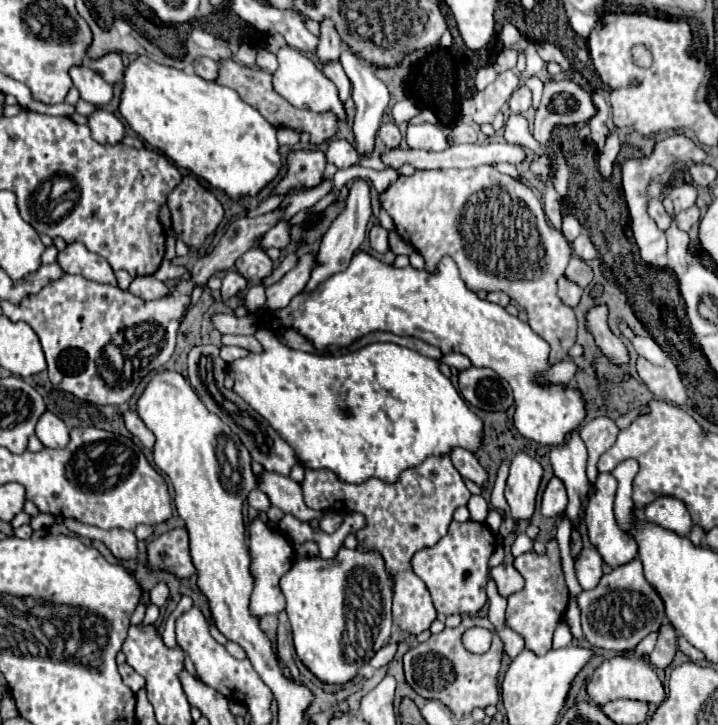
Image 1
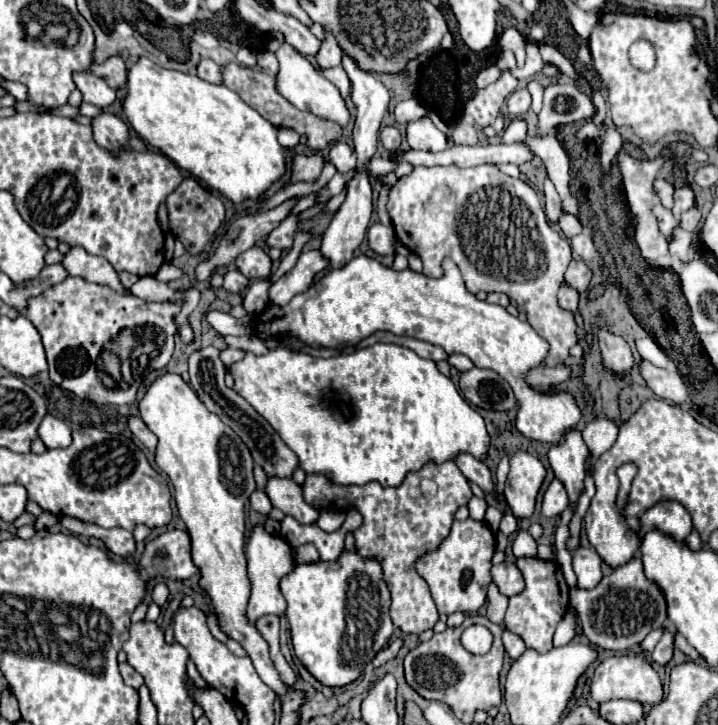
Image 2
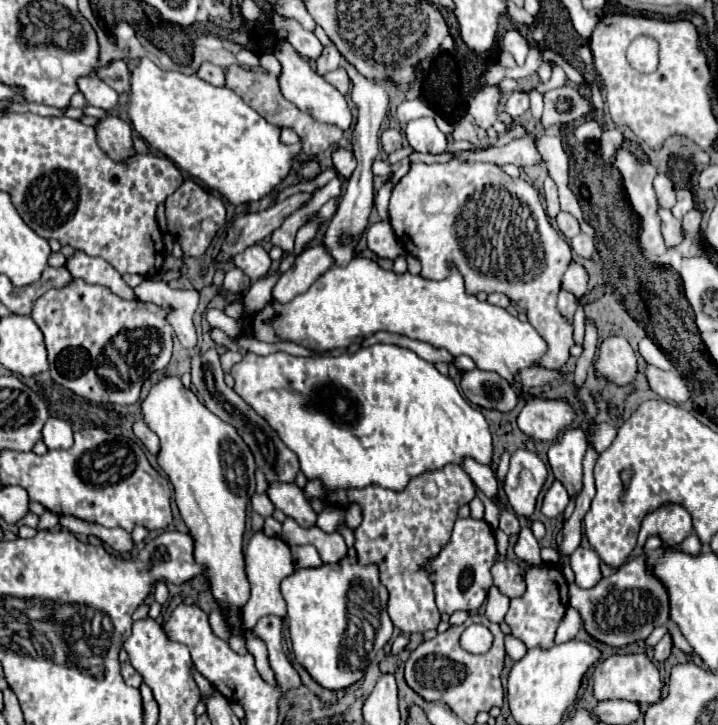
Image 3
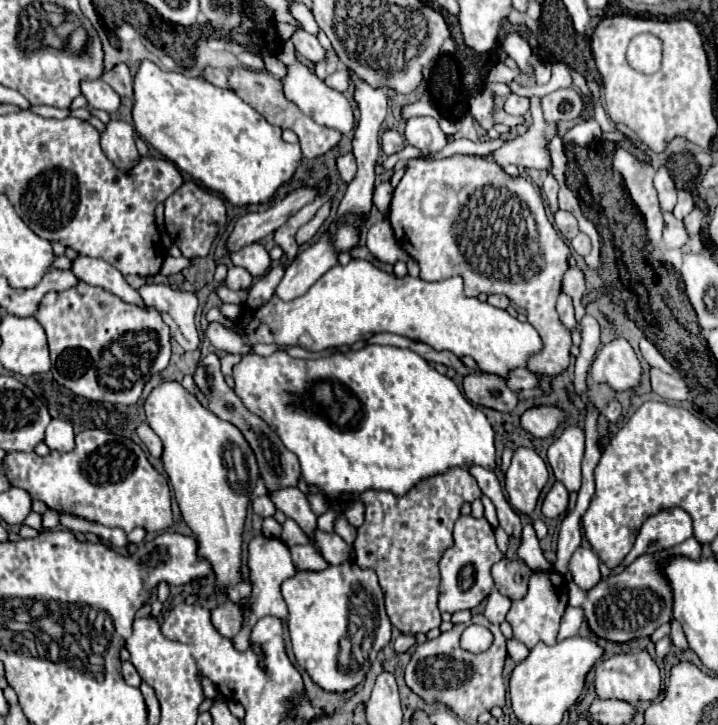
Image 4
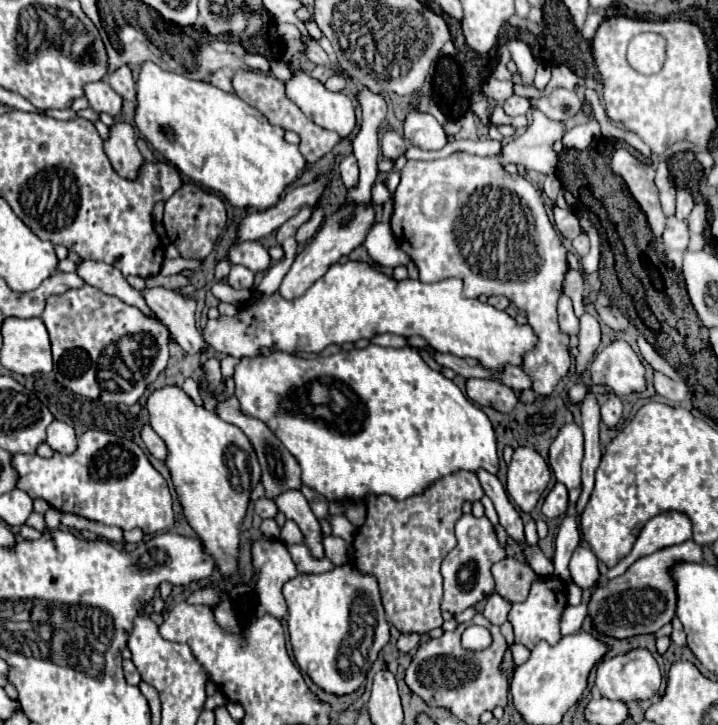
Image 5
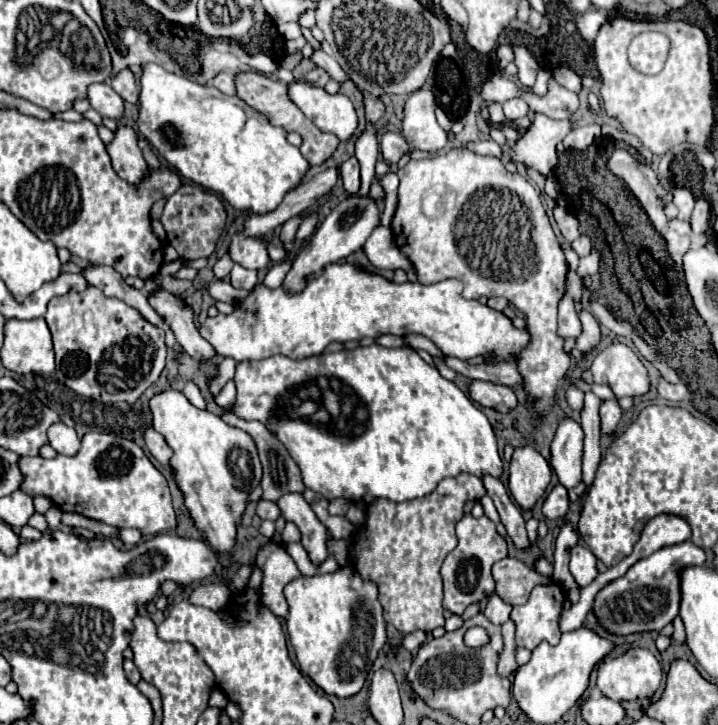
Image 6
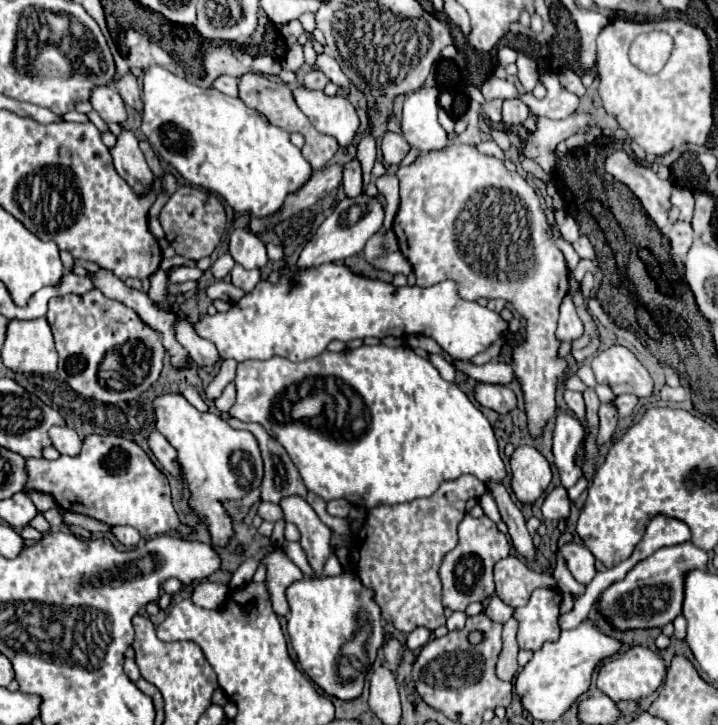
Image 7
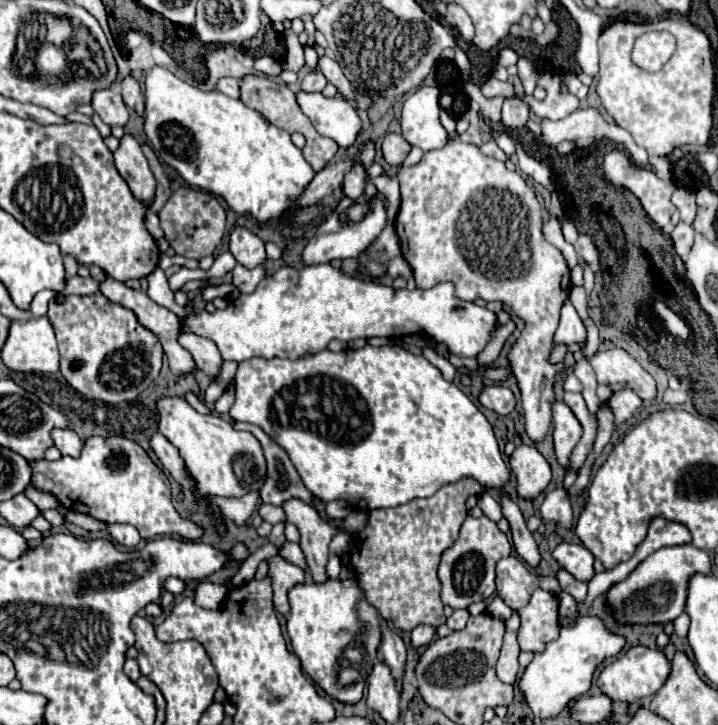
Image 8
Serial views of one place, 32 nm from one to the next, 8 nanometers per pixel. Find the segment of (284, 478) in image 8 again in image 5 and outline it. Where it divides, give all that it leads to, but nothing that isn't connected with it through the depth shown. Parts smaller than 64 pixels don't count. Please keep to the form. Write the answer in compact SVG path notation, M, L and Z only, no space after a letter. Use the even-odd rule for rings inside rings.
M230 398L226 402L218 402L216 414L224 422L238 426L252 440L252 444L256 448L256 454L258 454L258 460L260 460L260 466L262 466L262 486L264 486L264 496L266 498L272 500L272 498L280 496L282 492L286 492L286 490L300 490L300 486L302 486L300 466L296 464L296 460L292 460L292 454L284 448L284 444L280 444L280 440L276 438L276 434L264 422L252 420L252 418L244 416L240 412L240 404L236 404L236 398Z

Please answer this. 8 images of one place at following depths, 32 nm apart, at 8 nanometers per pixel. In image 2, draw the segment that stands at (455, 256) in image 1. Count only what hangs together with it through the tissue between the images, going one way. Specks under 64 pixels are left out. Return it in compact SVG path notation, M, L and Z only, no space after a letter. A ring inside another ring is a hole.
M480 164L480 166L470 166L470 168L432 166L432 168L442 168L440 186L436 184L436 192L434 192L432 168L426 168L426 166L414 166L414 168L422 168L422 170L414 170L410 174L410 184L392 186L386 208L392 218L392 226L394 226L398 240L410 252L420 256L424 264L422 274L430 278L442 278L442 272L444 272L442 260L452 258L464 276L468 292L472 294L480 290L504 292L518 306L526 308L530 326L550 344L544 364L552 368L558 364L564 364L568 358L568 350L576 344L576 324L574 324L574 316L570 312L564 312L558 306L556 294L562 284L564 272L572 260L572 254L570 254L572 250L570 250L568 240L550 226L538 192L530 184L506 176L494 164ZM410 190L418 190L414 192L418 194L416 196L418 200L408 200L408 196L412 194Z

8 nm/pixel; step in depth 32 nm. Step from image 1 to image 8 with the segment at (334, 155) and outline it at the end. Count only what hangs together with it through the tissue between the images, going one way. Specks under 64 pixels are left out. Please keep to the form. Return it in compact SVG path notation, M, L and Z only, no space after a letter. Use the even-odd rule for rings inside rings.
M356 164L356 168L352 168L352 172L348 172L348 176L344 178L344 194L352 200L356 200L366 186L366 170L362 164Z

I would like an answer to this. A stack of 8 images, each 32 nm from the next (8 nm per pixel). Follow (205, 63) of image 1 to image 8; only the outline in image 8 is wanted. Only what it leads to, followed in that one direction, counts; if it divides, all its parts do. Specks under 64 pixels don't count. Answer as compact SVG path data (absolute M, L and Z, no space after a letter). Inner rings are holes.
M222 78L218 82L216 90L222 92L222 94L226 94L226 96L230 96L230 98L238 100L240 98L240 80L236 80L236 78Z

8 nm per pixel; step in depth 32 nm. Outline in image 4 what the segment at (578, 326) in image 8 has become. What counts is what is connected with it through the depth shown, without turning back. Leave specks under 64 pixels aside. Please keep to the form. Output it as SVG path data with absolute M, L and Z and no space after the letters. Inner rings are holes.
M560 294L558 298L558 314L562 320L562 326L570 332L576 330L576 318L574 318L574 306L572 306L572 298L566 294Z

